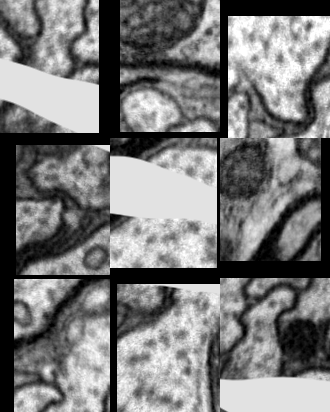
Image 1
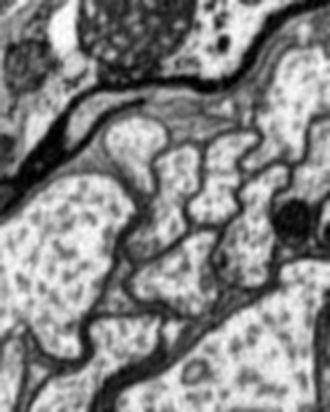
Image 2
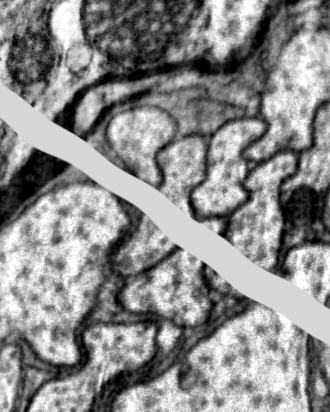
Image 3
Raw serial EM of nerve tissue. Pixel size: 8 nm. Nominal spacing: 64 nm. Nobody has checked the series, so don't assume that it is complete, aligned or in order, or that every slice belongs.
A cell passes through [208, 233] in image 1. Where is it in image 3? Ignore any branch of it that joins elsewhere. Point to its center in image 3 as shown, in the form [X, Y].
[35, 282]

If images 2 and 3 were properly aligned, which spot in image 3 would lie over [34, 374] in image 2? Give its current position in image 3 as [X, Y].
[31, 379]

